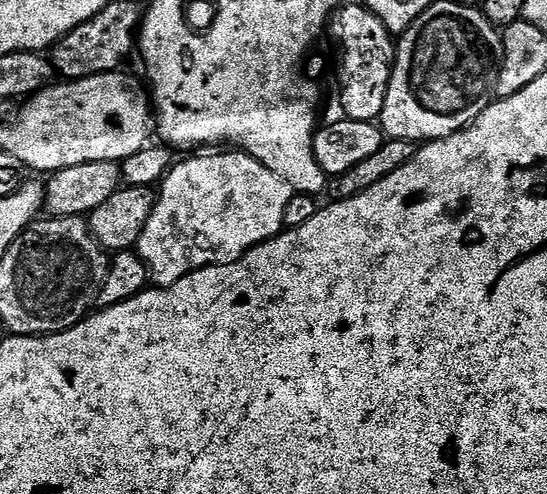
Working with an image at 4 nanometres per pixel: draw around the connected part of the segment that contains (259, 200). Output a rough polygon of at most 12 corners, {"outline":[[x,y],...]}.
{"outline":[[243,150],[173,163],[138,254],[157,288],[279,236],[294,195]]}

